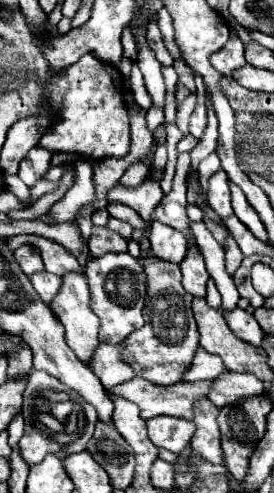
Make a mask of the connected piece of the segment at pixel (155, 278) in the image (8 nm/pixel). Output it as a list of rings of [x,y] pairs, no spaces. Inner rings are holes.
[[[151,251],[139,255],[147,275],[147,299],[143,309],[145,325],[133,331],[125,341],[125,361],[133,365],[135,375],[149,379],[155,385],[173,385],[183,379],[193,353],[199,347],[199,331],[191,313],[191,295],[181,285],[181,269],[175,263],[161,261]]]

